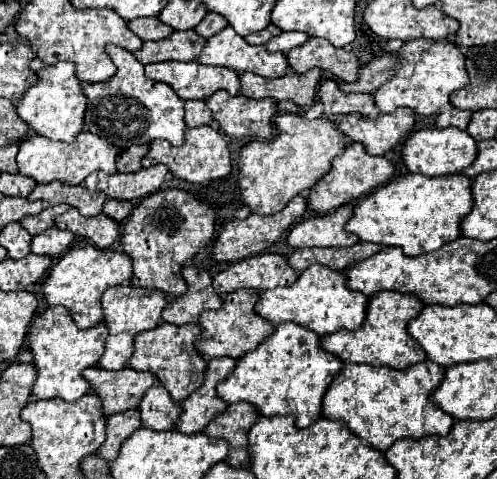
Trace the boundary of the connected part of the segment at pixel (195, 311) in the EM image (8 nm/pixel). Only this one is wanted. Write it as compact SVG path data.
M190 265L182 269L182 277L188 285L188 291L170 301L168 307L164 307L162 321L174 325L188 325L196 323L202 311L220 309L222 299L212 293L212 277L206 269Z

